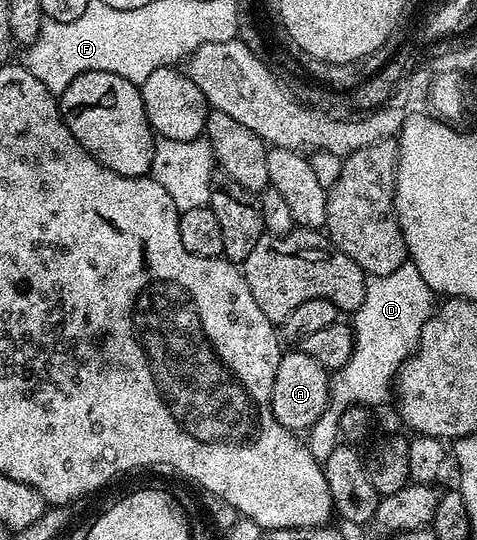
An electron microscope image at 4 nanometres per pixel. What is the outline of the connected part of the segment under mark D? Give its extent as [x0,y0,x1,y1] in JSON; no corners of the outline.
[308,261,436,464]

